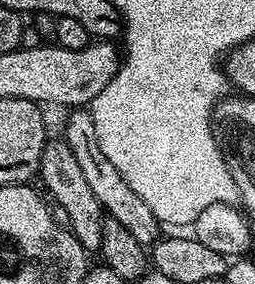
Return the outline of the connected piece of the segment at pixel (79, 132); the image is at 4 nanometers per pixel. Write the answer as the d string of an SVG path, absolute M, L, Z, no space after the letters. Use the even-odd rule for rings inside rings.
M75 107L68 113L71 114L63 125L62 140L66 141L69 151L73 151L77 164L85 174L85 183L89 183L93 195L97 195L97 203L101 203L104 214L117 219L117 223L121 223L121 227L125 227L125 231L129 231L129 235L137 239L137 243L145 247L154 245L161 236L161 222L155 218L153 211L149 211L149 203L145 203L145 199L141 199L141 195L137 195L137 191L133 191L133 187L125 183L121 171L117 171L117 167L113 167L113 163L109 163L109 159L105 159L105 155L99 150L97 131L90 108Z

